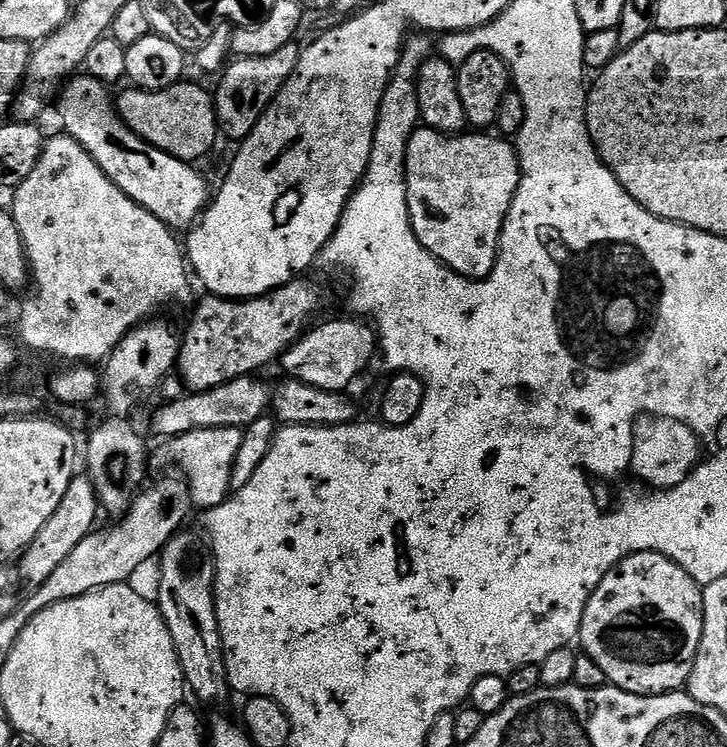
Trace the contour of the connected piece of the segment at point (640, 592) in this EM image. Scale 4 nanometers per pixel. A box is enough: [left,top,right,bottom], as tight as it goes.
[578,552,704,696]

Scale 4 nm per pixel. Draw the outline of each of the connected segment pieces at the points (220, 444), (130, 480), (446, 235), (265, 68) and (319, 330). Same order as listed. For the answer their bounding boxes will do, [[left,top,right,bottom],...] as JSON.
[[167,428,243,510],[86,319,181,513],[404,126,520,280],[214,42,301,142],[282,318,378,392]]

